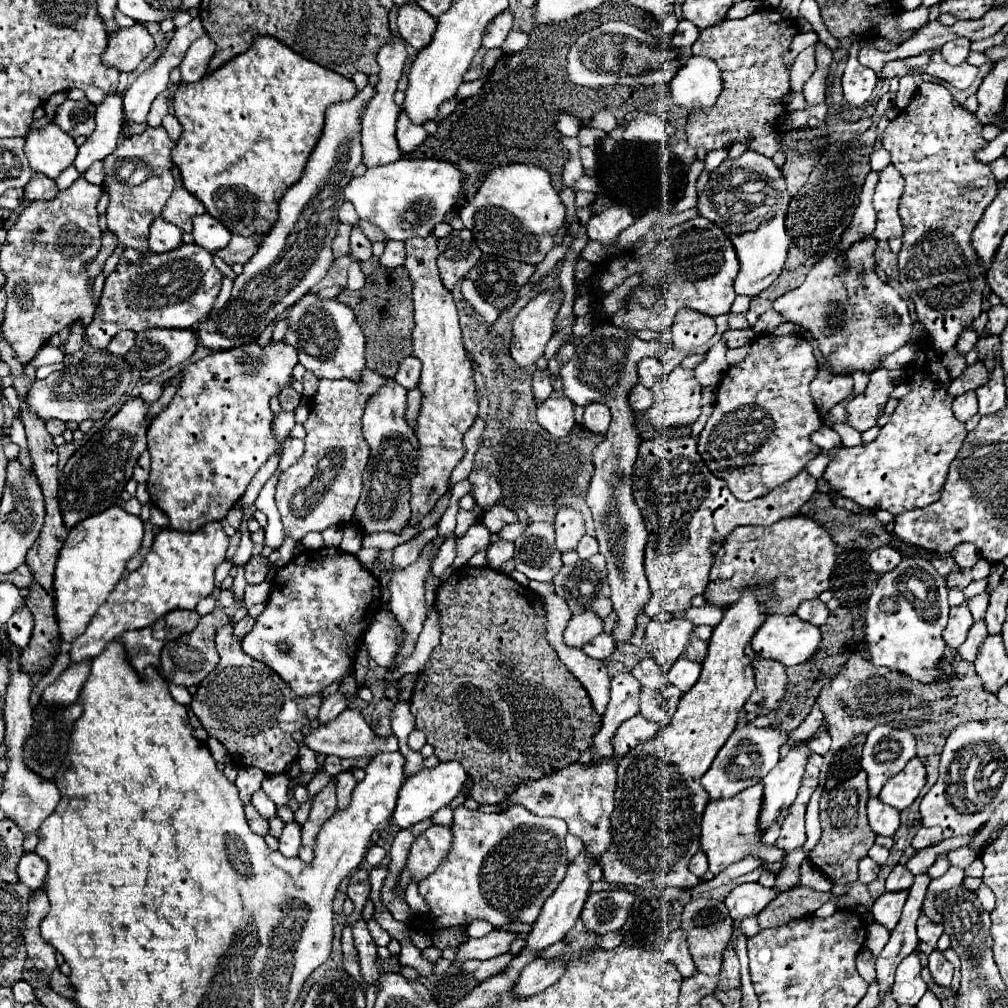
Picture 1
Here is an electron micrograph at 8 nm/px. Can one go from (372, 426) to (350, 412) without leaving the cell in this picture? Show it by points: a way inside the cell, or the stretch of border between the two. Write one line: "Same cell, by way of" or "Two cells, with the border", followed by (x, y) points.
Two cells, with the border (357, 504), (363, 490), (364, 472), (370, 457), (370, 447), (362, 432), (362, 414), (371, 395), (374, 395), (384, 385), (384, 378)

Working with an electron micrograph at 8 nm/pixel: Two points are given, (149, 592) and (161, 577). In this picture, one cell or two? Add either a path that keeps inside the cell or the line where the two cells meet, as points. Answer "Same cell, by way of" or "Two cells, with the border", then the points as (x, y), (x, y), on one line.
Same cell, by way of (153, 583)

